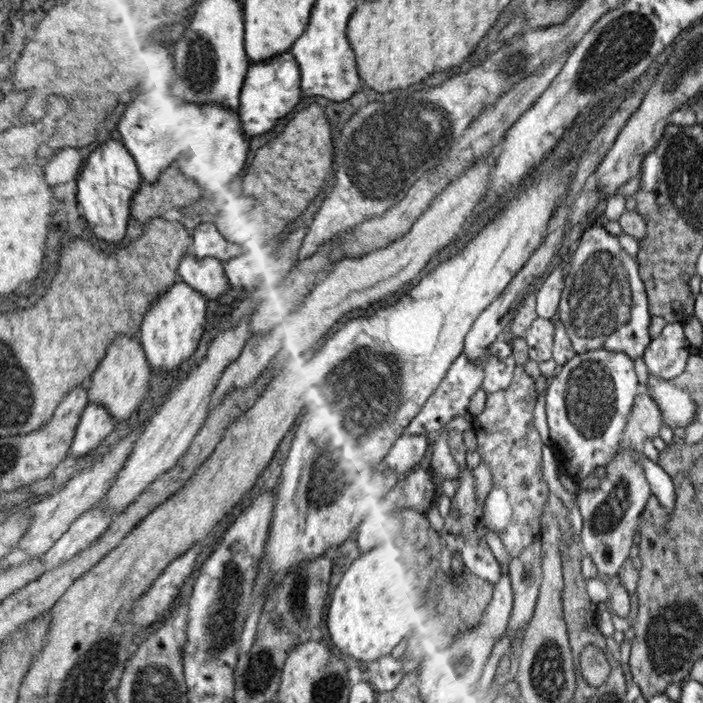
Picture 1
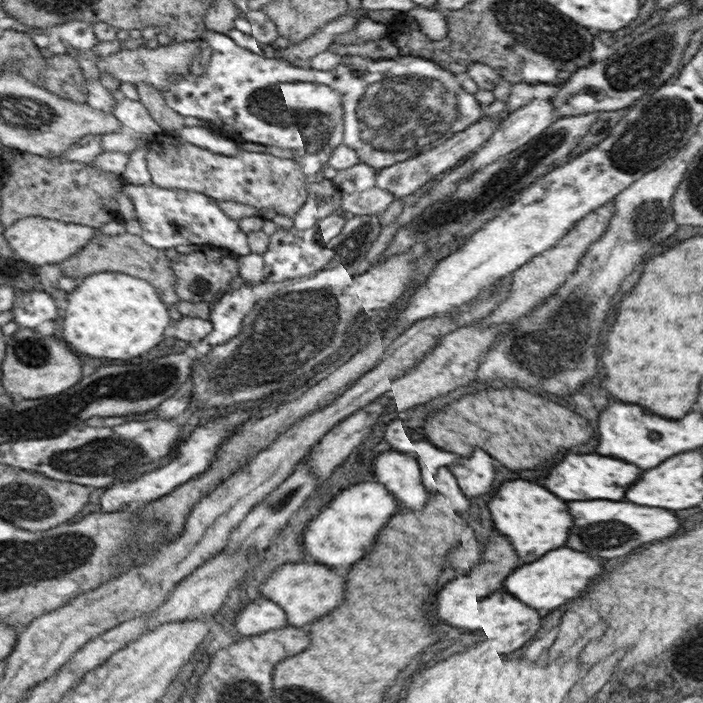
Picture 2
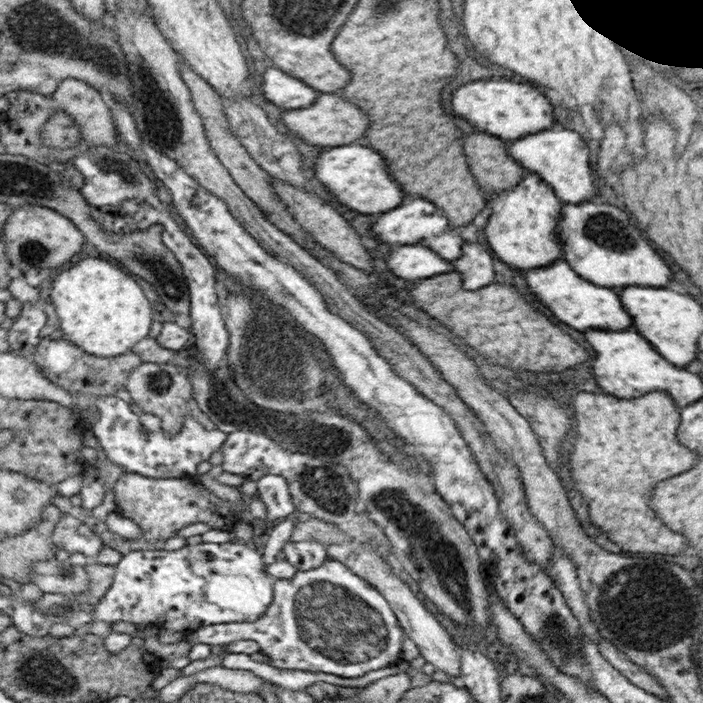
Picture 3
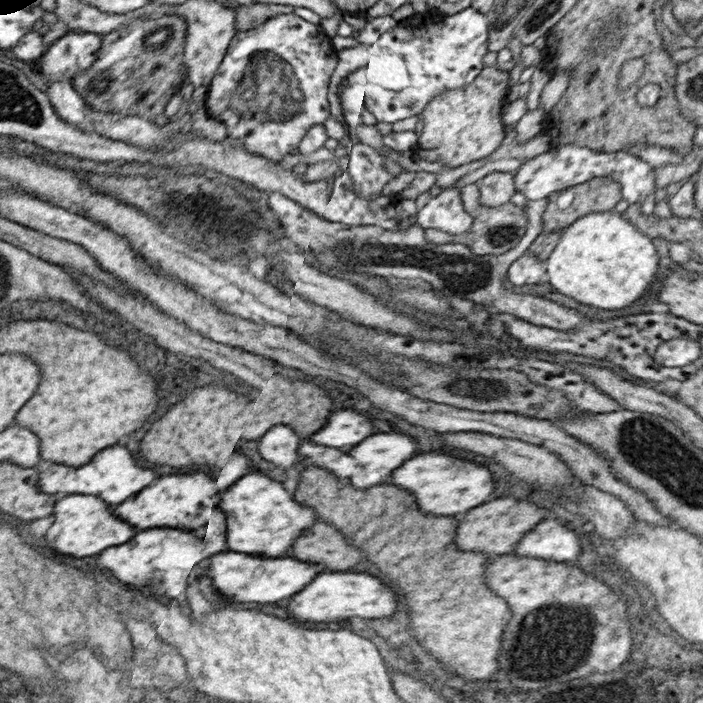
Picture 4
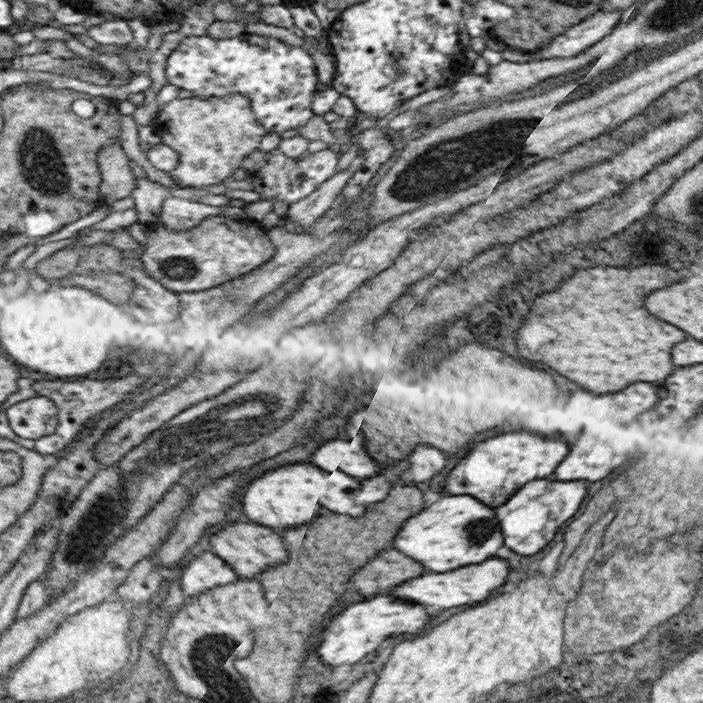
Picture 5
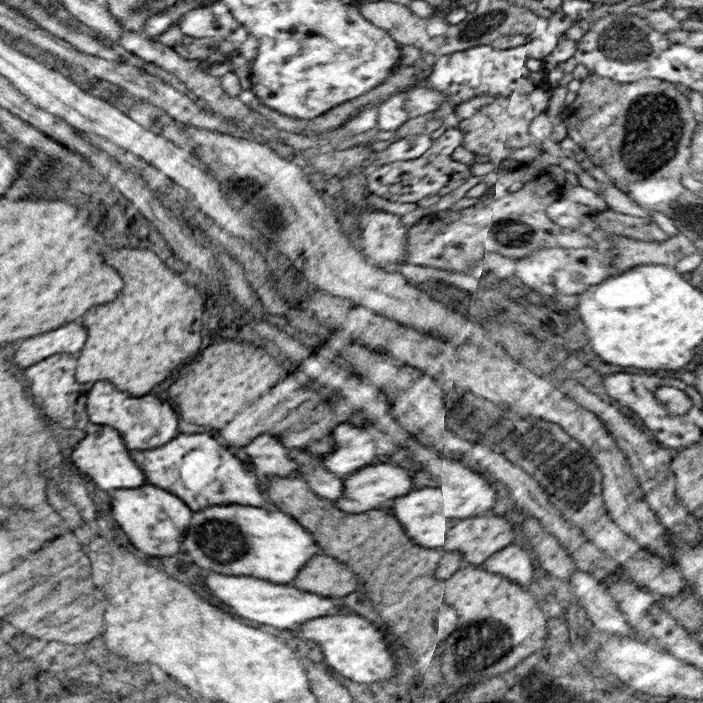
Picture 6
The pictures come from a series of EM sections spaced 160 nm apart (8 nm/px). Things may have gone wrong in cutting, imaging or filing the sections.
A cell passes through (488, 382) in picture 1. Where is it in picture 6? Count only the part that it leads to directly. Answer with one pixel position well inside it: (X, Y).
(415, 180)

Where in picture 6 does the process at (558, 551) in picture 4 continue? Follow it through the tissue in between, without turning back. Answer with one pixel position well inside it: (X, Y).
(511, 562)

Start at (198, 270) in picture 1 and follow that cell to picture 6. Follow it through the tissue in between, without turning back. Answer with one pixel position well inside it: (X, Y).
(375, 484)

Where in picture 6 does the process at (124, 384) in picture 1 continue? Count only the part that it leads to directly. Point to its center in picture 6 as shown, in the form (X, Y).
(480, 538)

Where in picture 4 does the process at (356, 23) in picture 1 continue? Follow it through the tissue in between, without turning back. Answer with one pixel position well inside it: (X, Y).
(74, 428)

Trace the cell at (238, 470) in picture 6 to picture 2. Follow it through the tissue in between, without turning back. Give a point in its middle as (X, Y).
(592, 477)

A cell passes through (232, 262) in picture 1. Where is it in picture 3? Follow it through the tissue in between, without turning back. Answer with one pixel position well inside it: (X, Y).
(411, 262)

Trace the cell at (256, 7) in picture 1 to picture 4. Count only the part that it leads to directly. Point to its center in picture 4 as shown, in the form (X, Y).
(85, 528)

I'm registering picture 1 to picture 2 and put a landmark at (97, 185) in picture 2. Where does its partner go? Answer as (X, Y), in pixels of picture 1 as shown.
(485, 602)

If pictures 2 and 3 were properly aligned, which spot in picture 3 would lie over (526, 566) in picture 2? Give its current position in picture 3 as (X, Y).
(547, 178)

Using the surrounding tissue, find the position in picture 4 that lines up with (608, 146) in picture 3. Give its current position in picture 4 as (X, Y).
(190, 613)

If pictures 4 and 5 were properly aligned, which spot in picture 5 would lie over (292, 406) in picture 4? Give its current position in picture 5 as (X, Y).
(417, 437)

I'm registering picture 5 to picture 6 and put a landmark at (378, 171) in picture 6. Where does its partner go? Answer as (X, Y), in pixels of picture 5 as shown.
(323, 159)

